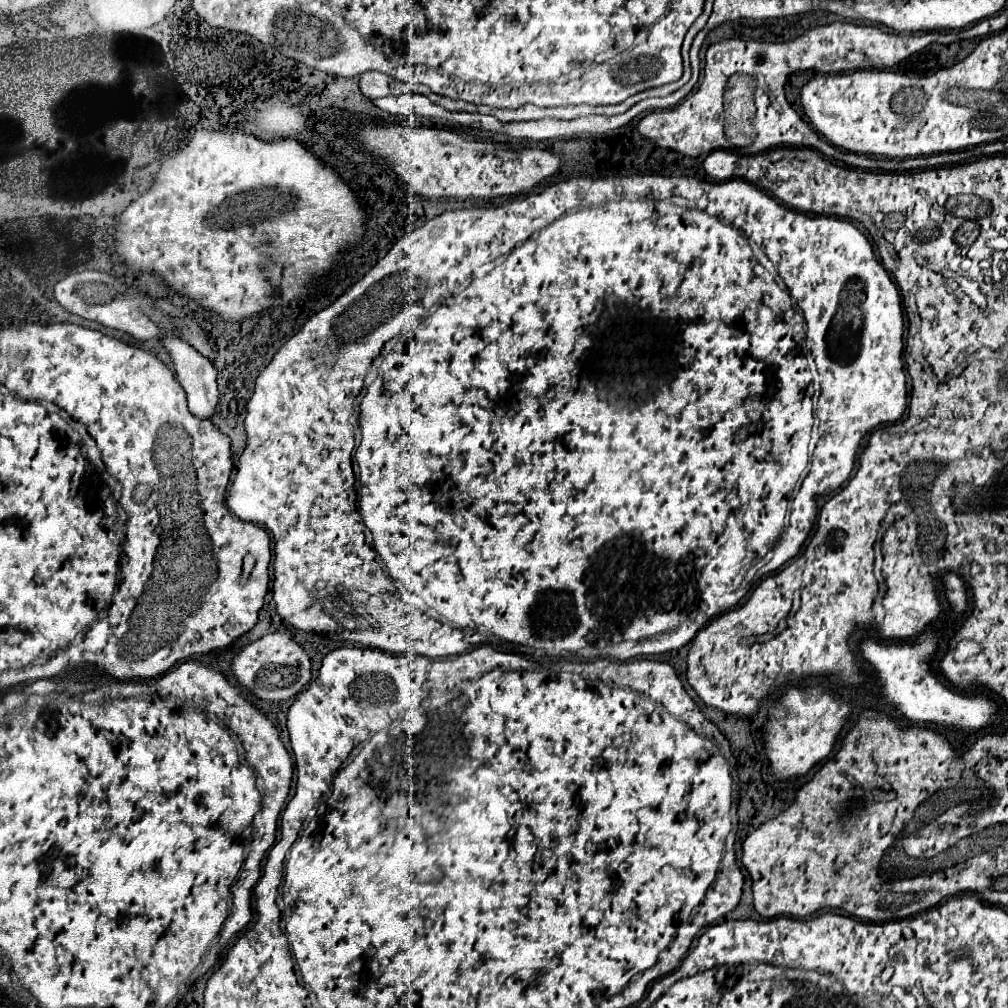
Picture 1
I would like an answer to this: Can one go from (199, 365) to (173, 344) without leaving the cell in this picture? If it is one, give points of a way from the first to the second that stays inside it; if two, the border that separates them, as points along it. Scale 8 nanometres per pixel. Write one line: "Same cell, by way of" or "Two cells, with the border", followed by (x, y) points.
Same cell, by way of (186, 357)

